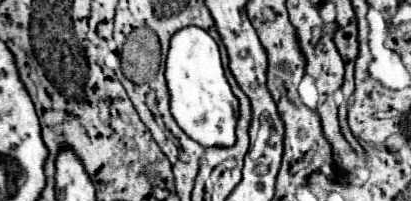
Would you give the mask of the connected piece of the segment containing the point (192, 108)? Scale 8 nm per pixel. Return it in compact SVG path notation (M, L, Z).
M186 26L172 36L166 58L166 82L170 90L172 116L192 140L204 148L230 148L236 144L238 98L224 76L218 44L206 30Z

